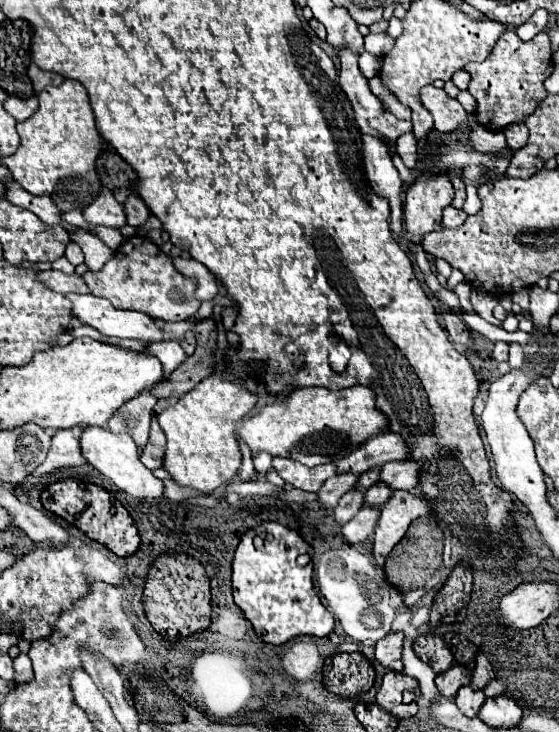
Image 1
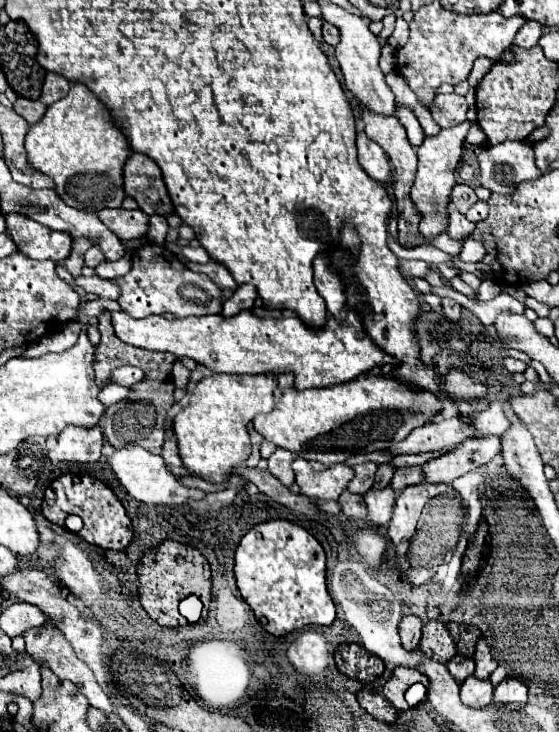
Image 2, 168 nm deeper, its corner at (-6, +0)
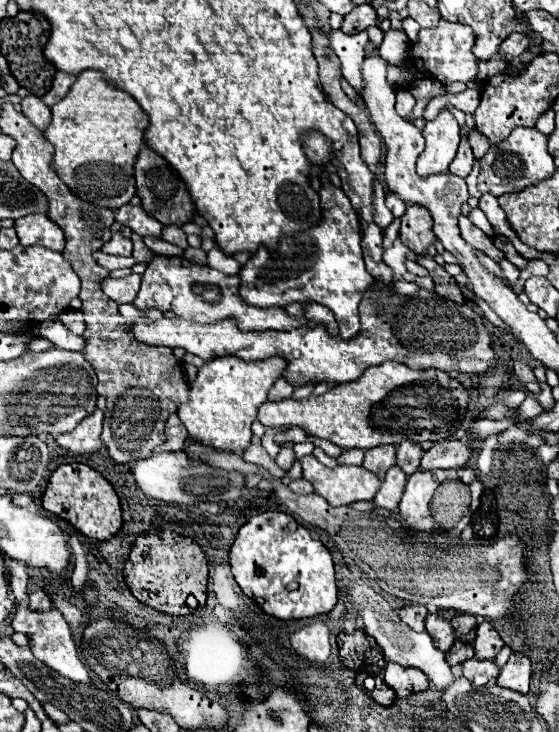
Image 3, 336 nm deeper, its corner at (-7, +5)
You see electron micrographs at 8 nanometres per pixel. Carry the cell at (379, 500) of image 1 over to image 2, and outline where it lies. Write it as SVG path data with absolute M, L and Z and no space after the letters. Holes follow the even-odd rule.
M404 467L404 469L396 469L392 481L390 481L390 487L400 493L404 491L406 487L414 485L414 483L420 483L422 481L422 475L418 471L418 467Z

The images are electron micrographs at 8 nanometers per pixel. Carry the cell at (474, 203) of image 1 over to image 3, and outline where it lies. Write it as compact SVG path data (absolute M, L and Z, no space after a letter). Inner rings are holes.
M475 208L471 214L469 214L469 218L471 218L471 222L475 222L489 238L495 238L495 232L493 232L493 226L489 224L489 220L487 220L487 216L481 212L481 208Z

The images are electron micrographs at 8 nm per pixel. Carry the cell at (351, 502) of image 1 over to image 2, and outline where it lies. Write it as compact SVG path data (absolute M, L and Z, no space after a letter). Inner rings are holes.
M388 463L380 465L380 467L378 467L378 473L376 473L376 479L374 479L372 489L382 489L382 487L386 487L386 485L390 483L390 477L392 477L392 475L394 475L394 469L392 469Z

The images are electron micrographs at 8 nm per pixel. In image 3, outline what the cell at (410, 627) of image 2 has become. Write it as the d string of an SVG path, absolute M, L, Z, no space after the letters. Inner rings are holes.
M407 604L399 610L399 616L405 624L409 624L413 630L421 632L425 630L425 616L427 616L427 608L419 606L419 604Z

